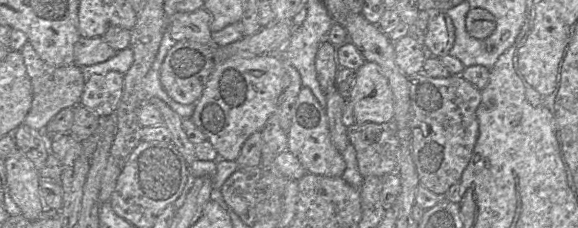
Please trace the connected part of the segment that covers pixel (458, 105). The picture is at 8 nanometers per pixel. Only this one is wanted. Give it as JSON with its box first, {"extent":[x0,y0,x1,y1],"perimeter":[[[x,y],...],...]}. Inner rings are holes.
{"extent":[408,73,481,196],"perimeter":[[[419,73],[408,78],[413,109],[411,151],[419,182],[431,192],[444,196],[454,184],[460,182],[476,144],[478,138],[477,110],[481,102],[481,91],[461,75],[433,78],[425,73]]]}

